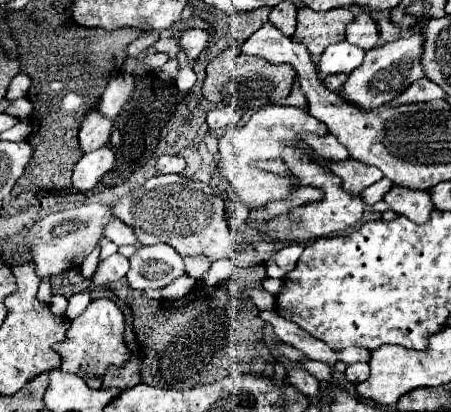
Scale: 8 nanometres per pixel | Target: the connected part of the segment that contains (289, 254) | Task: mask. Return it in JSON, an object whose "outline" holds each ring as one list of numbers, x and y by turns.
{"outline":[[302,244,284,246,282,250,278,250,274,256,270,256,266,260,266,274,270,278,284,278,290,270,296,268,296,262,298,262,302,250,304,250]]}

